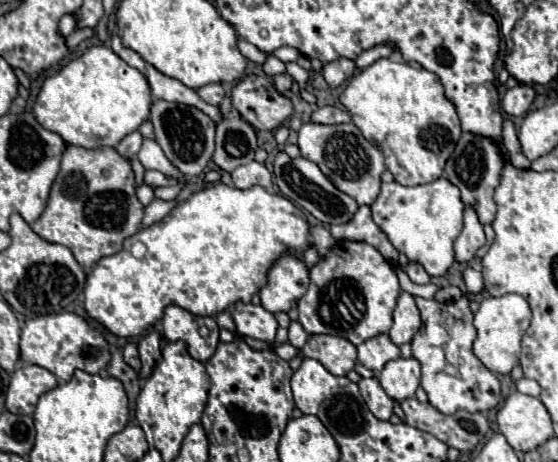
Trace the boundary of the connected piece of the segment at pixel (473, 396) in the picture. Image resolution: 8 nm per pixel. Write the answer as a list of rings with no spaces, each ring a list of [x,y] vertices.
[[[421,297],[415,299],[423,325],[415,333],[411,347],[413,357],[421,363],[421,385],[429,397],[429,403],[445,415],[459,409],[467,409],[471,413],[493,409],[501,399],[501,387],[499,379],[473,353],[477,329],[473,327],[473,311],[469,301],[465,297],[453,303],[439,303],[435,299],[427,301]]]

